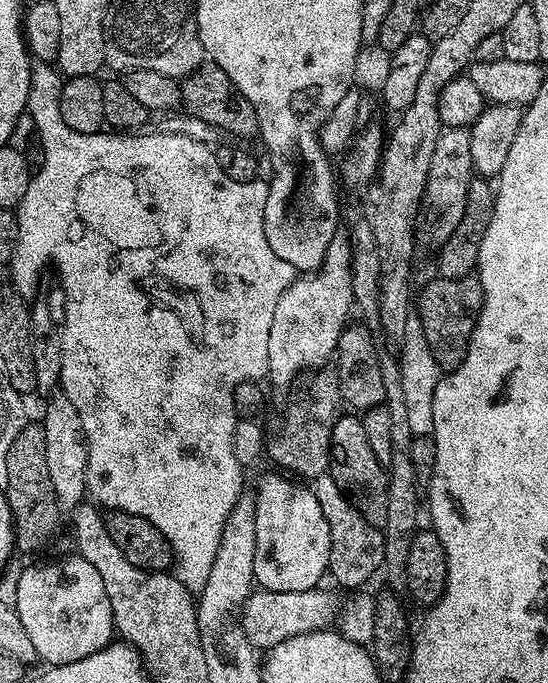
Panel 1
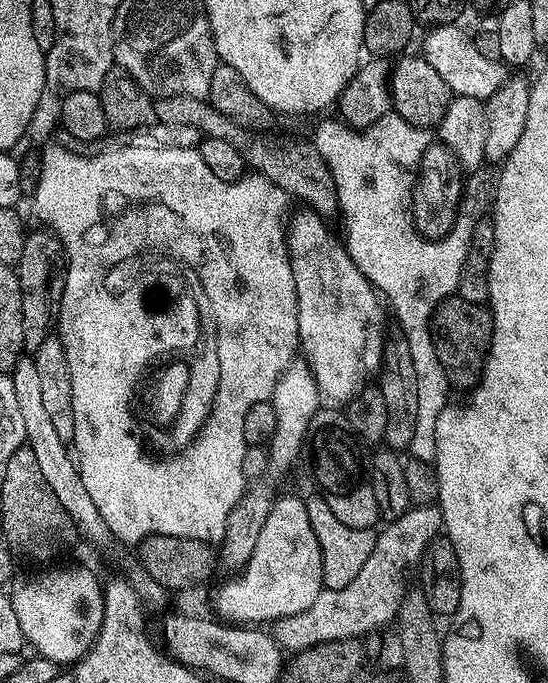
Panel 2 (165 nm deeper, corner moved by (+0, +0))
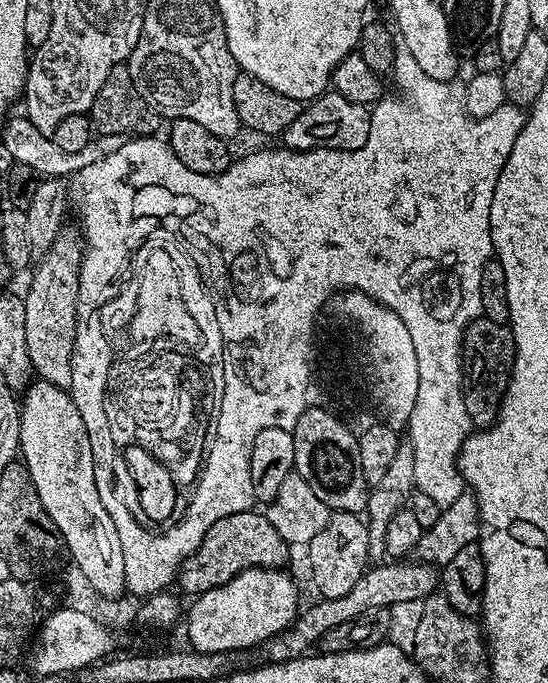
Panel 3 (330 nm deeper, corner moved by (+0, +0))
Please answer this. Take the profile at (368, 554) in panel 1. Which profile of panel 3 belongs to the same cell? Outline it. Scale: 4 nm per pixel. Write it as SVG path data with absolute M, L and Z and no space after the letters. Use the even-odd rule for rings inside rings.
M332 512L325 529L314 535L313 540L307 544L308 568L312 571L312 584L320 591L323 599L342 598L354 590L354 582L362 578L370 567L370 538L368 537L367 523L355 512Z

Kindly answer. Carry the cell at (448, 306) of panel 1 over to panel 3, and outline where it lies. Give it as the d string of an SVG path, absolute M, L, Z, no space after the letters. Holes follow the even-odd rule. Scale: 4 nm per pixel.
M487 318L478 319L472 325L467 340L467 361L469 363L470 382L464 393L466 414L477 429L483 430L489 424L495 424L500 412L500 403L508 389L508 377L514 366L516 347L511 331L505 325Z

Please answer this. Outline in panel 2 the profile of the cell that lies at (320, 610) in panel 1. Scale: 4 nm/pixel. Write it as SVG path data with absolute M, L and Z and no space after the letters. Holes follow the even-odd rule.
M421 504L409 508L402 518L391 521L387 527L377 535L370 558L366 558L362 570L358 570L358 578L350 586L342 586L342 590L325 588L302 614L290 614L290 618L271 625L270 635L281 649L289 648L289 653L295 654L322 642L363 638L397 619L406 595L404 583L408 580L408 571L420 564L433 540L441 535L444 519L436 504Z

